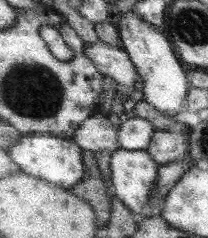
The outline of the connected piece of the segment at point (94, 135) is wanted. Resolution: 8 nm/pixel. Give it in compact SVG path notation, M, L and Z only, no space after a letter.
M104 113L85 119L76 131L74 141L82 149L95 152L106 150L114 153L121 148L119 128L114 127Z

